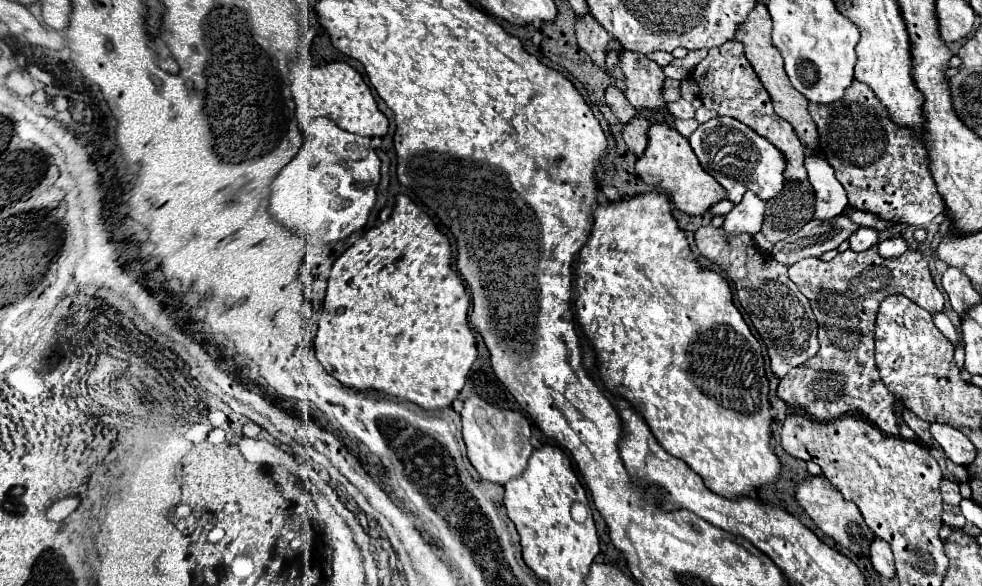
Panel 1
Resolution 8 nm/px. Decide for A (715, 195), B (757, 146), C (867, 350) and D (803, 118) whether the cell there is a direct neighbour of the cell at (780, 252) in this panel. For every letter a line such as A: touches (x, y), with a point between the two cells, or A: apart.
A: apart
B: apart
C: touches (803, 259)
D: apart

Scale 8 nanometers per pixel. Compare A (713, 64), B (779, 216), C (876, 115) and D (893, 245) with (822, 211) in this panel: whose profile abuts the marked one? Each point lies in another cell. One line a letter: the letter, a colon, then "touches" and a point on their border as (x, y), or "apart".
A: touches (805, 165)
B: touches (814, 196)
C: touches (835, 176)
D: apart

